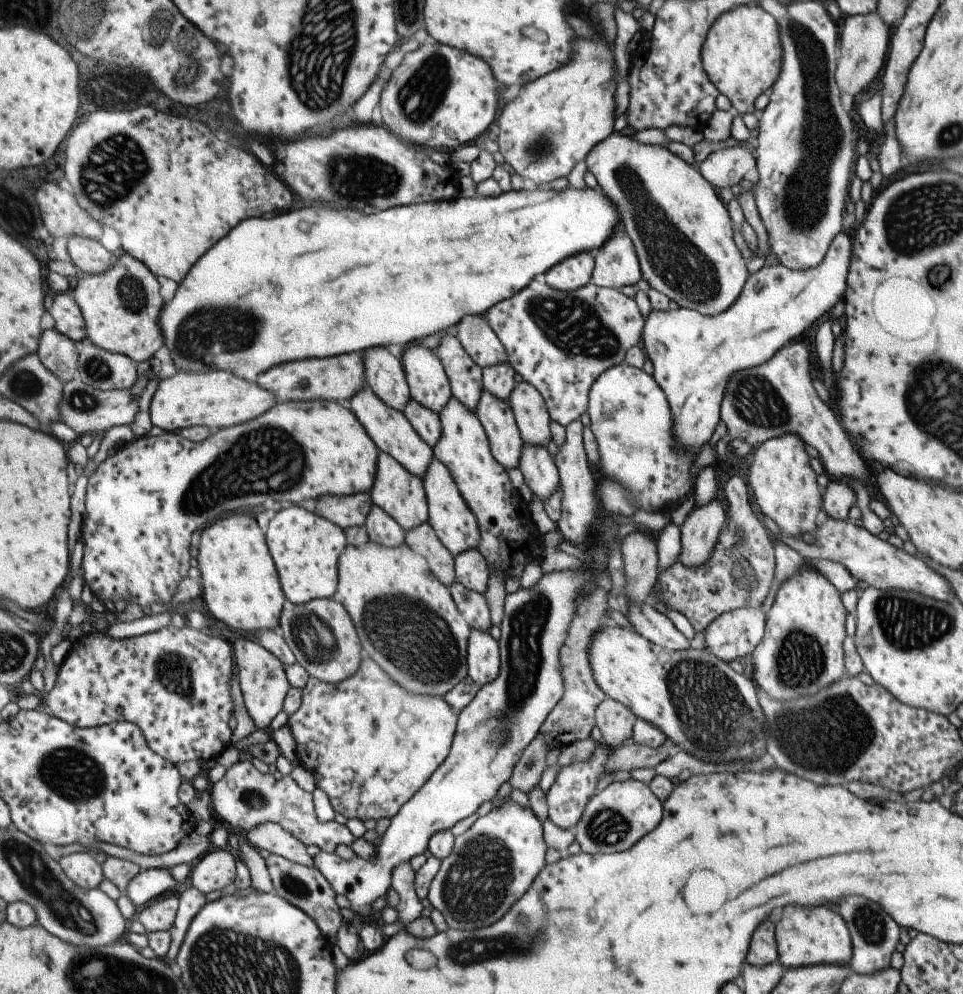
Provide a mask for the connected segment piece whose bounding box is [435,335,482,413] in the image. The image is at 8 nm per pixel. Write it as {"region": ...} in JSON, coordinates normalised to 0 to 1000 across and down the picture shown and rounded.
{"region":[[[460,337],[452,355],[464,374],[469,400],[491,415],[501,391],[501,370],[485,358],[471,337]]]}

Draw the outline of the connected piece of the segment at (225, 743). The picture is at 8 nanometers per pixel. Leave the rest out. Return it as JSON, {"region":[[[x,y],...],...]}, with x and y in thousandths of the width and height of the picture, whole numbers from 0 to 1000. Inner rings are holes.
{"region":[[[175,629],[160,637],[153,637],[152,639],[131,643],[118,643],[108,636],[84,639],[75,647],[75,652],[62,668],[56,691],[50,698],[44,698],[44,706],[53,714],[53,718],[77,728],[78,731],[102,731],[124,724],[142,727],[142,730],[146,731],[159,757],[166,759],[169,763],[174,764],[175,767],[184,770],[190,769],[190,767],[196,767],[196,765],[204,765],[206,768],[209,768],[214,765],[219,765],[219,763],[224,764],[234,753],[240,751],[240,742],[242,742],[242,734],[238,730],[240,728],[240,722],[243,722],[242,716],[244,716],[244,712],[242,712],[242,700],[240,700],[240,682],[244,678],[242,674],[243,654],[241,649],[238,646],[234,646],[234,644],[229,644],[229,642],[216,640],[213,638],[213,634],[204,634],[193,629],[190,632],[182,632],[182,630]]]}

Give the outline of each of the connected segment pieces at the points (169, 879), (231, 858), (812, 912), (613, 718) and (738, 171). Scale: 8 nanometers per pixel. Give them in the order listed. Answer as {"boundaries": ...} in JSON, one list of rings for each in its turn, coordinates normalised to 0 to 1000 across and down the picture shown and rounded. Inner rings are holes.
{"boundaries":[[[[171,872],[147,874],[130,893],[130,900],[134,901],[142,911],[153,911],[165,901],[178,897],[186,888],[188,889],[182,885],[178,874]]],[[[228,853],[214,859],[196,879],[195,888],[209,897],[217,899],[221,895],[232,895],[246,883],[246,860],[237,854]]],[[[815,911],[805,930],[805,948],[807,948],[807,962],[811,970],[817,974],[840,970],[880,972],[885,963],[882,938],[871,920],[865,918],[865,913],[861,911],[842,911],[842,913]]],[[[628,702],[618,711],[617,729],[623,734],[624,745],[633,753],[645,751],[647,744],[656,740],[660,720],[640,704]]],[[[769,147],[749,149],[731,159],[724,171],[742,190],[758,189],[767,185],[773,175],[784,169],[782,158],[782,155]]]]}

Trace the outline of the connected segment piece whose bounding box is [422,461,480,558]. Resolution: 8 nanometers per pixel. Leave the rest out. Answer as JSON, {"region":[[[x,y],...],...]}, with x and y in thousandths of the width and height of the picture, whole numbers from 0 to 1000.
{"region":[[[450,464],[438,483],[440,496],[443,498],[443,524],[453,534],[453,540],[471,561],[482,553],[493,552],[498,545],[498,533],[494,521],[488,515],[478,494],[469,484],[465,470],[459,465]]]}

